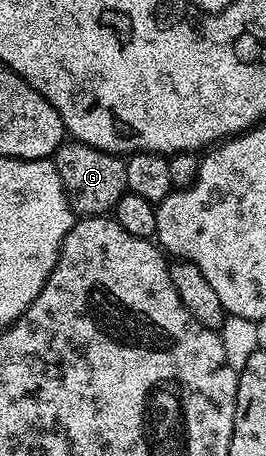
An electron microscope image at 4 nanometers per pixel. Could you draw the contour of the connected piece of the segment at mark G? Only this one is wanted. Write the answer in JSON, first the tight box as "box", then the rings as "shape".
{"box":[52,141,127,216],"shape":[[[65,141],[57,148],[52,161],[65,186],[69,205],[78,216],[109,215],[118,201],[127,194],[127,173],[122,156],[112,155],[76,141]]]}

